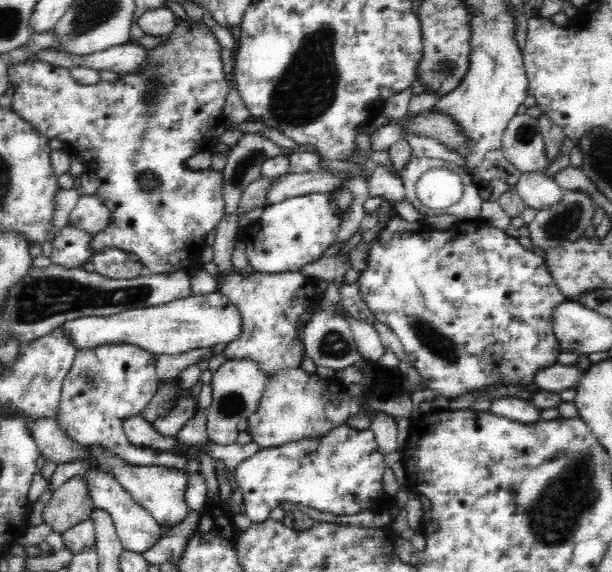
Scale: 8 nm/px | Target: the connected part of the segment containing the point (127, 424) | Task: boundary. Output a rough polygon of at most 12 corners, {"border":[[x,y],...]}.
{"border":[[141,414],[124,418],[130,444],[172,453],[176,437],[160,435]]}

